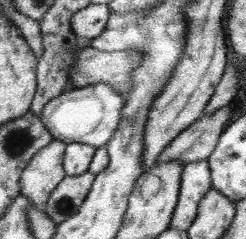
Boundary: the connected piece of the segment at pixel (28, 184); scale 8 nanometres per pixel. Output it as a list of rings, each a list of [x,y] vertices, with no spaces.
[[[53,140],[41,149],[26,165],[21,177],[21,192],[38,209],[44,211],[44,206],[51,192],[66,176],[63,158],[67,143]]]

